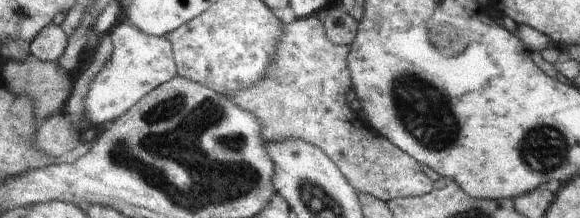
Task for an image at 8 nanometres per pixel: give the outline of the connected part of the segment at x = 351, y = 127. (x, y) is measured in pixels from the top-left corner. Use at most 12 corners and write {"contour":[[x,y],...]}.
{"contour":[[282,24],[262,86],[226,98],[263,139],[322,149],[382,202],[434,189],[348,106],[348,52]]}

